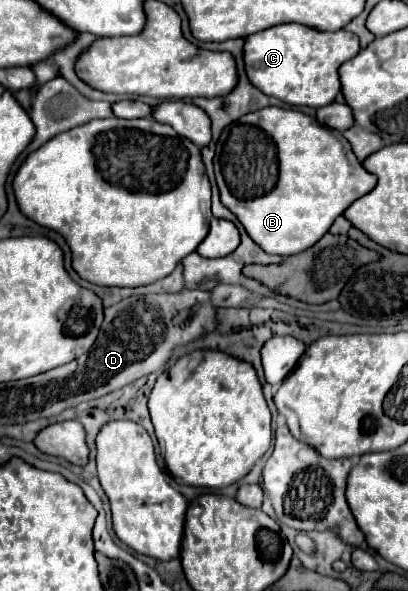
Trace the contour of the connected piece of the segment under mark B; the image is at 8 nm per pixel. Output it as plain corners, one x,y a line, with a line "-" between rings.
271,106
243,116
237,122
237,132
231,136
223,154
223,176
217,178
221,202
239,218
247,234
267,254
293,256
311,248
323,238
323,234
329,232
337,216
341,216
357,198
371,192
377,184
377,176
369,174
357,156
353,156
351,144
345,136
341,136
341,132
319,126
311,120
311,116
297,110

